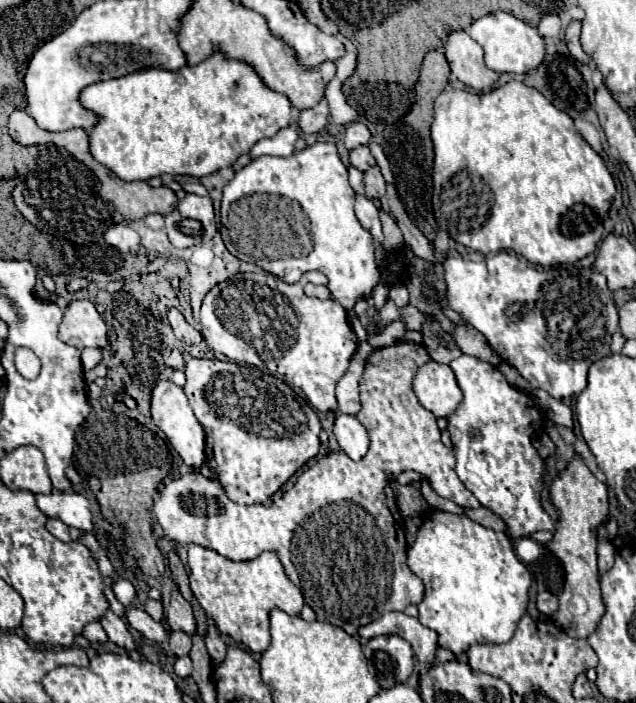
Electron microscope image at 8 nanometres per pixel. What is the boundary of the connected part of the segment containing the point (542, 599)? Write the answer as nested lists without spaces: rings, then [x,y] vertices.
[[[540,592],[538,598],[536,598],[536,606],[538,606],[538,610],[540,610],[542,614],[552,616],[552,614],[558,610],[558,600],[556,600],[556,596],[550,594],[550,592]]]

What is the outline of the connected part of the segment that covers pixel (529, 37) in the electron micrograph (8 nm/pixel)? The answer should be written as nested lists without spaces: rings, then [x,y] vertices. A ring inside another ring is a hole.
[[[492,12],[472,22],[472,26],[466,28],[466,32],[484,48],[484,62],[494,72],[514,72],[514,74],[526,74],[532,68],[538,68],[544,60],[544,40],[538,34],[538,28],[528,26],[520,18],[508,14],[508,12]]]

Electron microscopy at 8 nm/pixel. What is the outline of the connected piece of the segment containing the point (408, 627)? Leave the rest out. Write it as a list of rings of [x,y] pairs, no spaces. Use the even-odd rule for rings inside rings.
[[[386,612],[382,618],[362,626],[358,634],[364,640],[376,638],[376,636],[392,636],[392,634],[400,636],[412,646],[418,660],[428,664],[434,662],[434,650],[438,646],[436,632],[422,626],[418,618],[406,616],[404,612]]]

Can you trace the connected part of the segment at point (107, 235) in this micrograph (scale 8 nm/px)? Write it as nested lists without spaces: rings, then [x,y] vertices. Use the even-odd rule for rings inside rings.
[[[114,224],[104,232],[104,240],[120,252],[136,254],[140,248],[140,236],[128,224]]]

